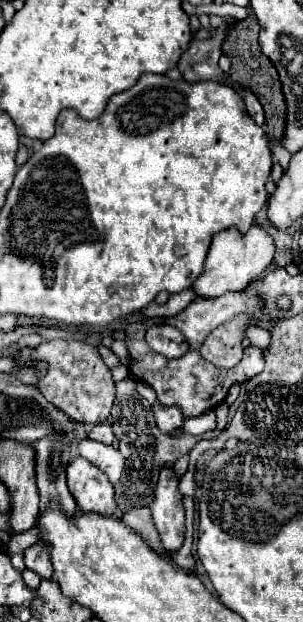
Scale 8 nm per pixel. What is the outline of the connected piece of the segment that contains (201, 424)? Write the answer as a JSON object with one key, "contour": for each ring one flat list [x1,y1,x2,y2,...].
{"contour":[[209,410,206,413,193,418,188,418,184,421,183,425,175,429,173,435,178,434,180,431,190,433,191,435,197,436,202,435,207,431,214,430,216,428,216,413,215,410]]}

